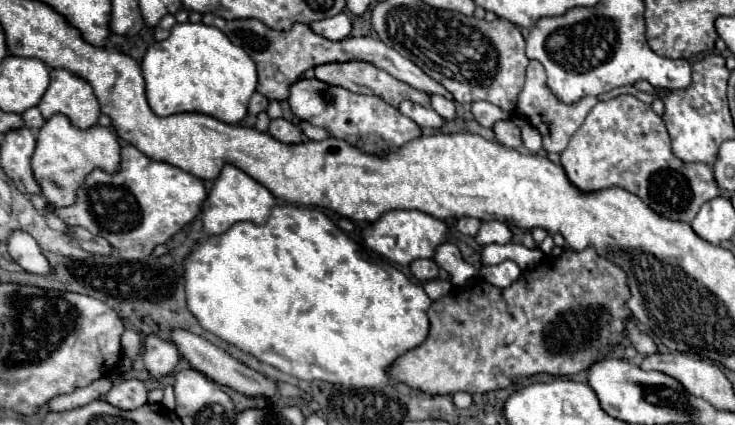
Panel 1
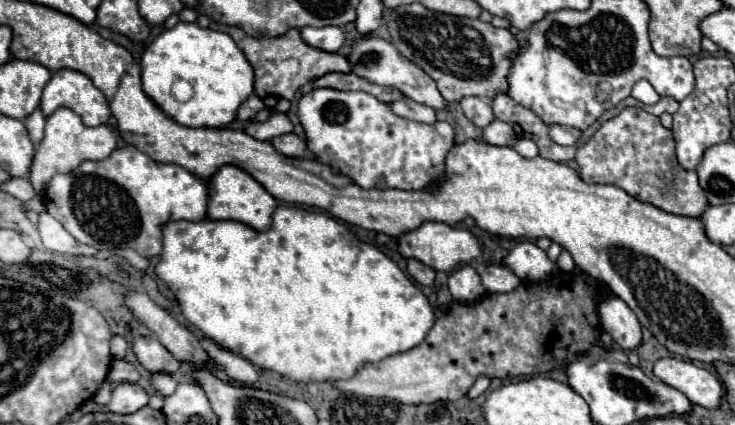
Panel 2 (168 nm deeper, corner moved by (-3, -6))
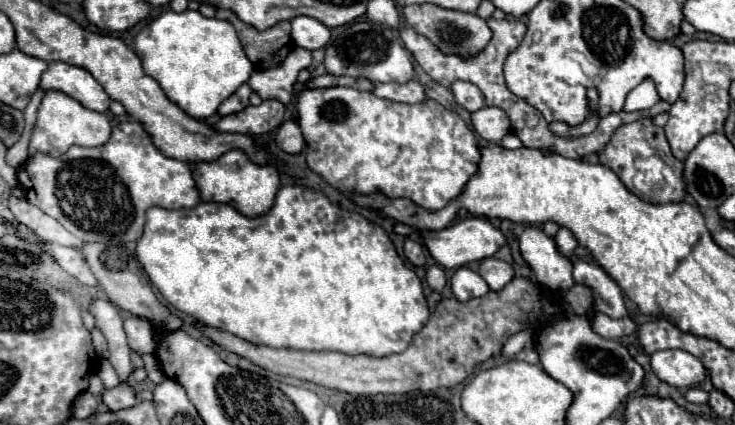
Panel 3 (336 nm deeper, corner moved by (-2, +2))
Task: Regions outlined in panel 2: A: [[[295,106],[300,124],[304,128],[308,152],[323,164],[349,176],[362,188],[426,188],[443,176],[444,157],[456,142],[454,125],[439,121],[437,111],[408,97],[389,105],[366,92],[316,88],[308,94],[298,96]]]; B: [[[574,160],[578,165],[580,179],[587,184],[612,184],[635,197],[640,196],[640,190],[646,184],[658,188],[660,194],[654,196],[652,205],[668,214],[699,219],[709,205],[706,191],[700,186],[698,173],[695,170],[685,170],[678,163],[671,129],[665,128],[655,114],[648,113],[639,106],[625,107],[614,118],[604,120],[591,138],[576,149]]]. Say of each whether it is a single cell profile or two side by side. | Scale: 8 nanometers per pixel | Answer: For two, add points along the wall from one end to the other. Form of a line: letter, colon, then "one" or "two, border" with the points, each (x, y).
A: two, border (390, 105), (390, 108), (397, 115), (406, 119), (428, 124), (438, 120)
B: one

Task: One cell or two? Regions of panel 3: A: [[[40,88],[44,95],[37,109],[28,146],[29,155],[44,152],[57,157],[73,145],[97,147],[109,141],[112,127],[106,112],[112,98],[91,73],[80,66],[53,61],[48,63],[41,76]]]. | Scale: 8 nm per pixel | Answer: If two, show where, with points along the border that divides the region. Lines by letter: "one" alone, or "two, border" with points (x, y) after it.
A: two, border (44, 91), (47, 89), (58, 89), (70, 95), (85, 107), (105, 113)

